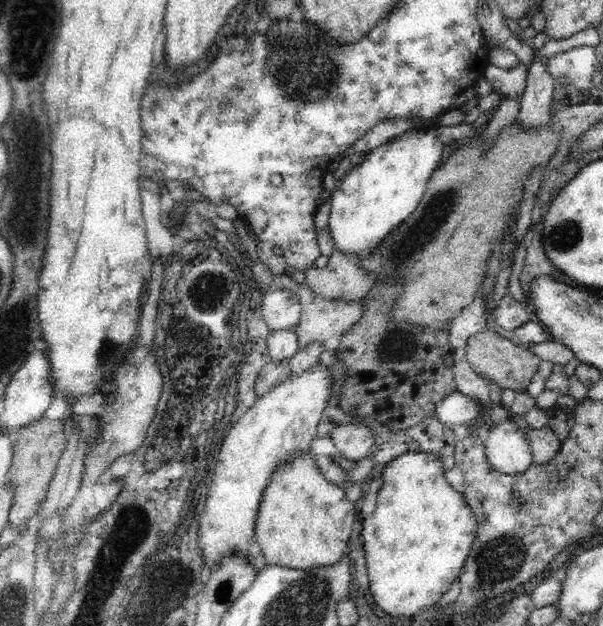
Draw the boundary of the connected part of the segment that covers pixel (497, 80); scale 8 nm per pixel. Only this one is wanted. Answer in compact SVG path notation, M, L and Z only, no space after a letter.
M488 63L483 78L504 97L521 97L526 87L529 64L519 63L504 69Z

